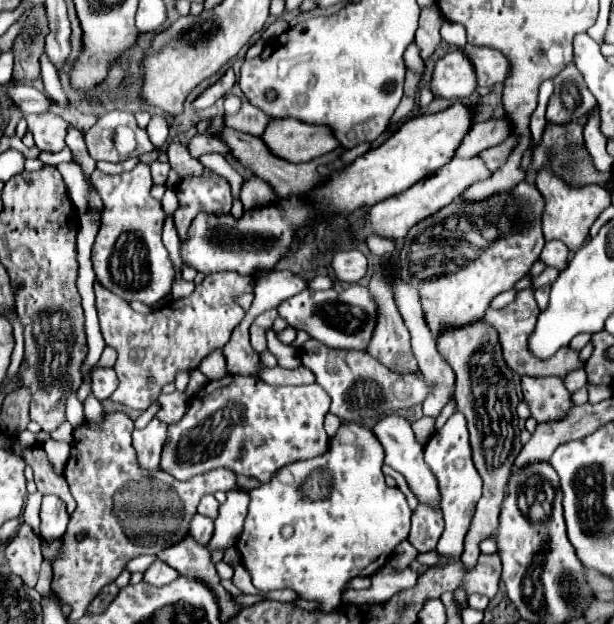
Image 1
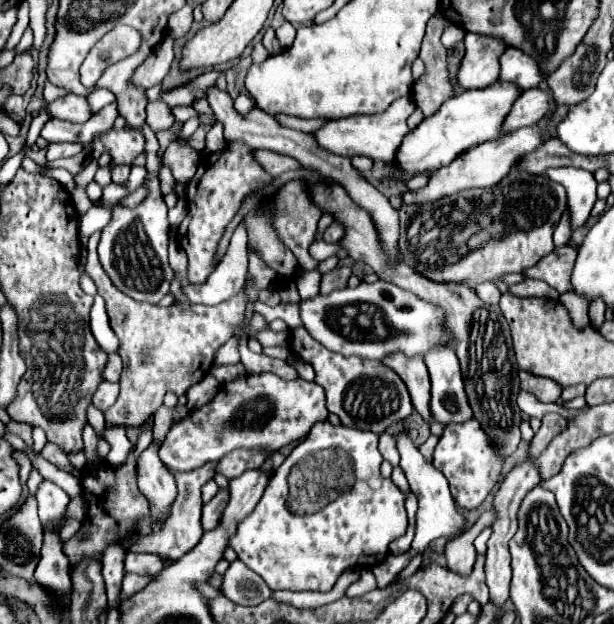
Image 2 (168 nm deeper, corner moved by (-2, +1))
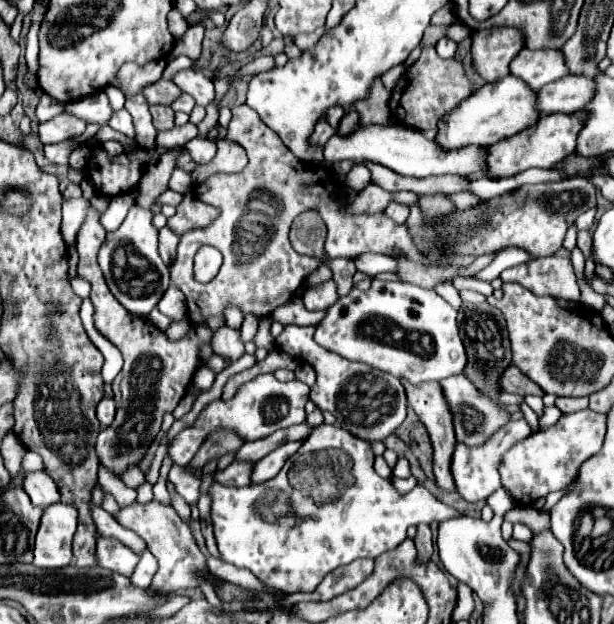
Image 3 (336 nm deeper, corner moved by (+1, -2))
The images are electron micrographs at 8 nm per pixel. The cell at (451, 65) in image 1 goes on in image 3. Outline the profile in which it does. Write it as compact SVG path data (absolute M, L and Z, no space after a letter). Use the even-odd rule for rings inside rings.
M515 28L473 32L471 58L475 72L485 82L497 82L509 74L509 62L523 48L523 34Z

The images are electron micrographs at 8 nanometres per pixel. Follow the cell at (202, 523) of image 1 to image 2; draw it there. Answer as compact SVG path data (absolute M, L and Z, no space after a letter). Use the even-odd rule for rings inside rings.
M228 487L220 489L216 493L216 497L210 499L210 503L204 505L204 509L202 509L202 527L204 527L204 531L216 529L226 505L228 505Z

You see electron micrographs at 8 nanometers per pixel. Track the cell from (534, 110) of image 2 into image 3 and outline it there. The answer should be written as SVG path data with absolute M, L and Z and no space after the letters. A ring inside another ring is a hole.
M565 76L537 90L535 110L539 116L573 114L593 98L593 80L585 76Z

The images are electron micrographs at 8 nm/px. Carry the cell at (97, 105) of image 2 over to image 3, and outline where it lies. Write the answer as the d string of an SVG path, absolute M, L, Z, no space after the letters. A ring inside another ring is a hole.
M109 86L109 88L105 90L105 94L107 94L109 104L111 104L113 110L121 110L121 108L123 108L123 104L125 104L125 96L123 96L123 92L121 92L119 88Z

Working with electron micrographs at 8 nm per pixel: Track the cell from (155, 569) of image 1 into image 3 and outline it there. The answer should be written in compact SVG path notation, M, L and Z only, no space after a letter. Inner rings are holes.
M99 538L97 540L97 560L101 568L117 572L121 576L131 576L139 556L133 554L125 544L115 538Z

